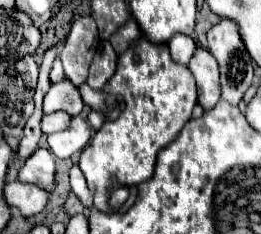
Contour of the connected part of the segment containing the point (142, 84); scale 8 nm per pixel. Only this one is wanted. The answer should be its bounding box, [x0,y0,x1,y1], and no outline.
[79,37,197,211]

